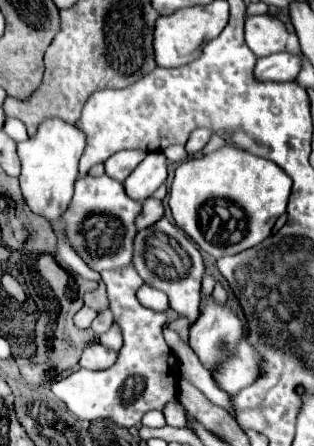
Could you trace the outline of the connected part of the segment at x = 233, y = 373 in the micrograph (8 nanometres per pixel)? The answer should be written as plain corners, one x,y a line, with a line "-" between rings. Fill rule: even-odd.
244,339
240,341
236,353
228,361
224,361
212,373
212,377
218,381
220,389
224,389
230,395
236,395
240,389
252,385
252,381
256,381
260,373
262,373
262,357

